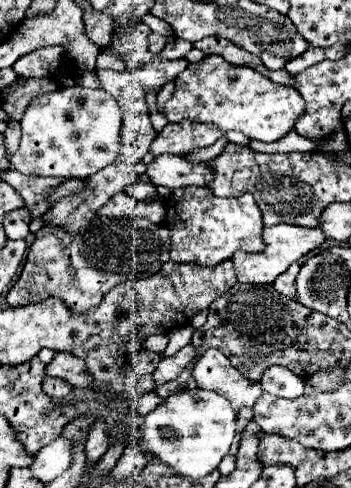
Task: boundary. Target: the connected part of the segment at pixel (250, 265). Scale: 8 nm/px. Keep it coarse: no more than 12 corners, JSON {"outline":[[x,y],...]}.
{"outline":[[265,228],[265,252],[237,252],[237,280],[273,284],[319,248],[321,228]]}

